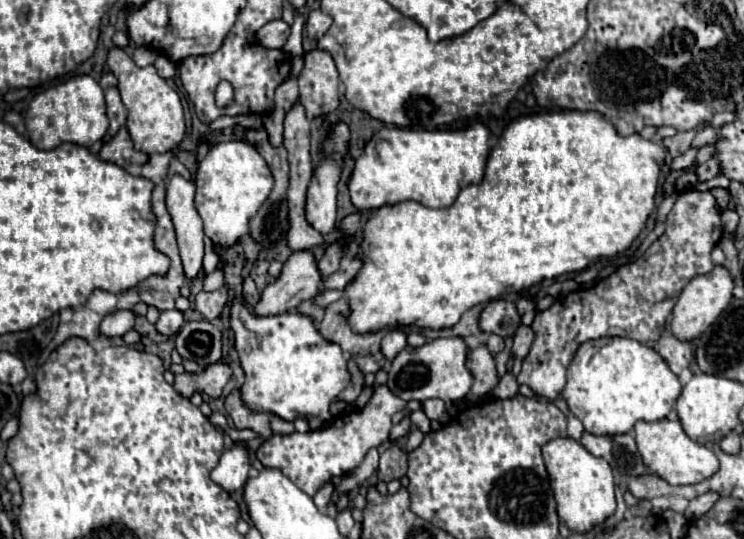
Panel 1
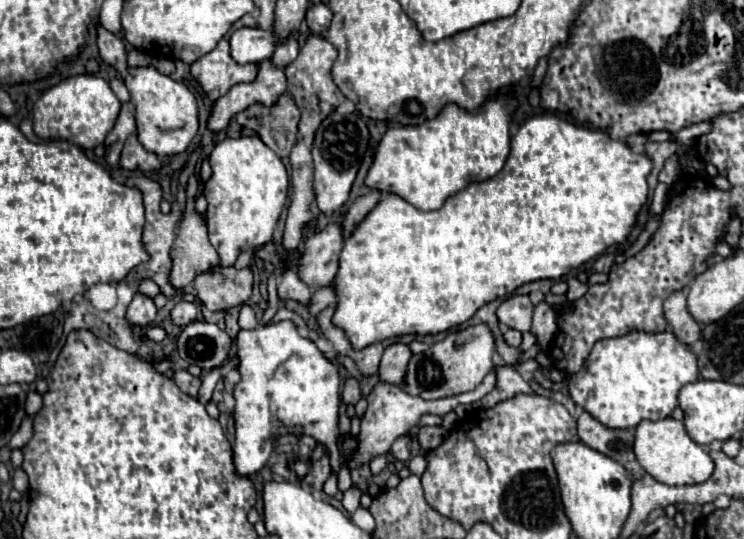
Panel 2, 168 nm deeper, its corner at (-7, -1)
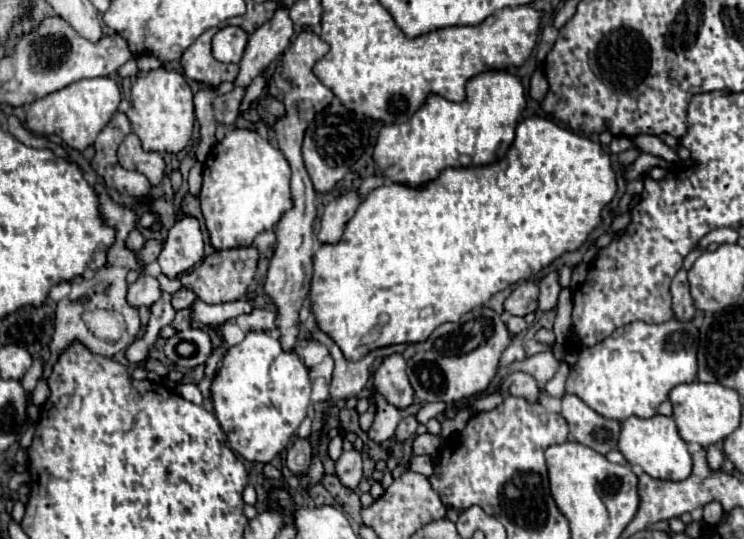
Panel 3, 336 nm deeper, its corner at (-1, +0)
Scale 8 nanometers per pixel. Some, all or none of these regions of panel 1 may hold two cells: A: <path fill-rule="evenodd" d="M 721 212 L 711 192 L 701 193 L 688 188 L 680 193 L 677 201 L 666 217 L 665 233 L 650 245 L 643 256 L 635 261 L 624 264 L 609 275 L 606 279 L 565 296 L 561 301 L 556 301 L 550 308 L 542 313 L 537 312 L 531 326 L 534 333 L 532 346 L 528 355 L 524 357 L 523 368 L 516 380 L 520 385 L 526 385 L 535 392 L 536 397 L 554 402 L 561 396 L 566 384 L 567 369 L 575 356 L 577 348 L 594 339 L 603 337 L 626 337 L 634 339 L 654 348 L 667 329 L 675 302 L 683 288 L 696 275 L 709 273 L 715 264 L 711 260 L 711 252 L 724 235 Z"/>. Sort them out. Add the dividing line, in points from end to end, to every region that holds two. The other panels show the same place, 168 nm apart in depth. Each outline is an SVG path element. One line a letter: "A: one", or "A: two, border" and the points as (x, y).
A: one

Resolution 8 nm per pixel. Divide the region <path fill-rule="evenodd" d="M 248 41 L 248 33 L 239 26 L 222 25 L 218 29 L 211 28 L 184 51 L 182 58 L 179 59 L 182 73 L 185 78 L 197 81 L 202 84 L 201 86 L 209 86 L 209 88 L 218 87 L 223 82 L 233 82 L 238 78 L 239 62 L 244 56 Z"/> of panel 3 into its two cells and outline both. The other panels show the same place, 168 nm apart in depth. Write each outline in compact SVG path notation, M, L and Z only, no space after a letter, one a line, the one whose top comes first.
M222 25L212 38L212 55L224 64L239 64L248 41L249 35L244 29Z
M211 28L200 35L179 59L185 78L209 88L218 87L223 82L233 82L239 72L239 64L224 64L212 55L212 38L217 30Z

